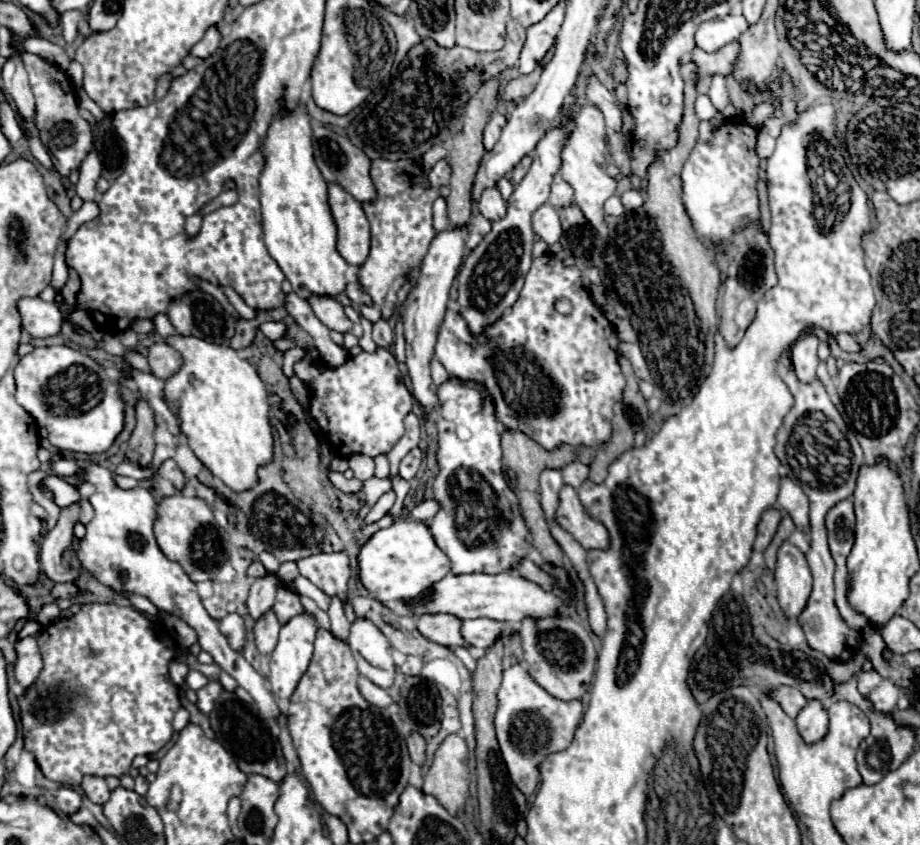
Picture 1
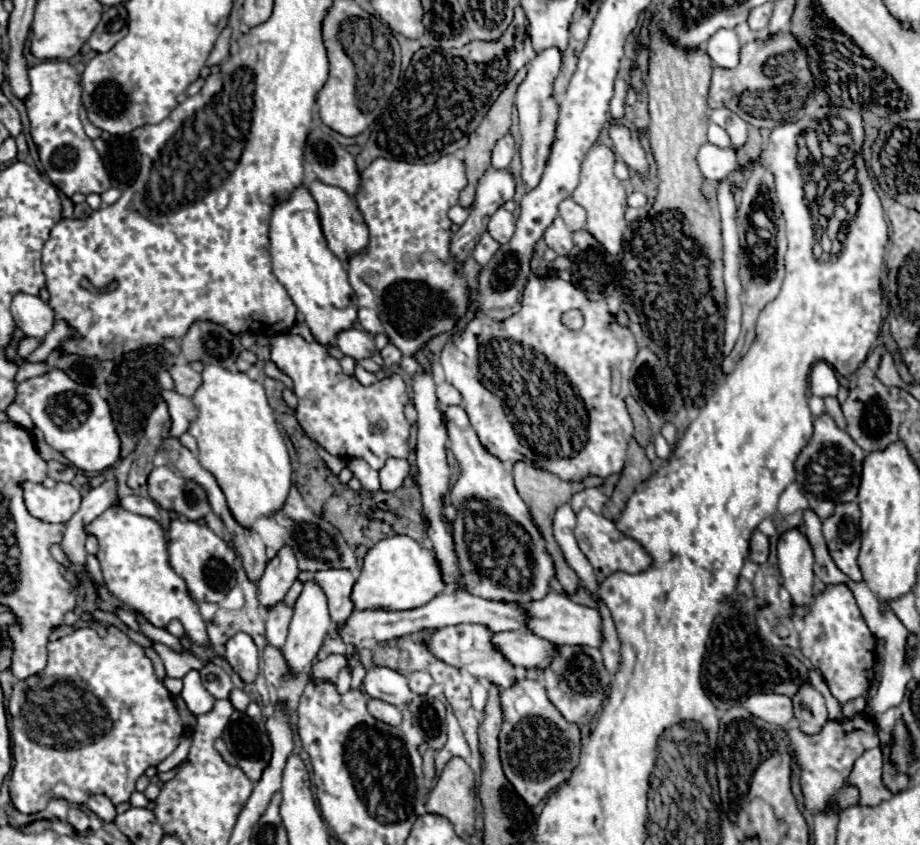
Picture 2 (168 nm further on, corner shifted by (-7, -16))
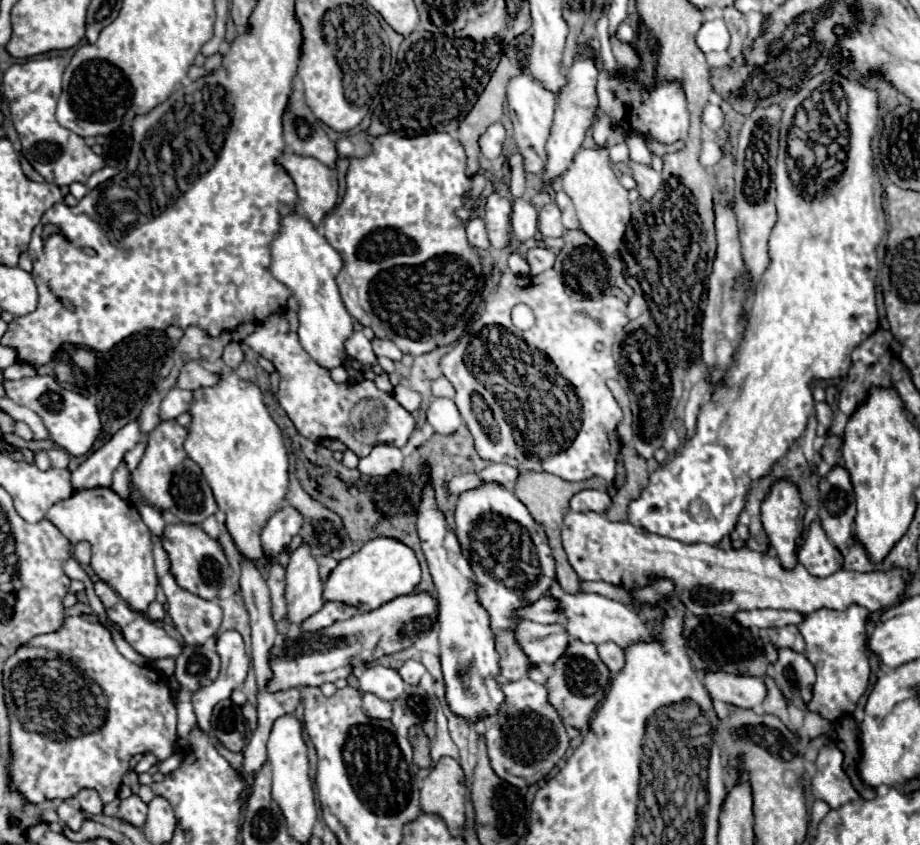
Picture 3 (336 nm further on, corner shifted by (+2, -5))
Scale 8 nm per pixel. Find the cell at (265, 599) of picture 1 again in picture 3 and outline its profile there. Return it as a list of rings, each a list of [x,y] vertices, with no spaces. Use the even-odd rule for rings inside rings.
[[[284,507],[282,511],[274,513],[266,527],[262,529],[262,551],[264,557],[270,563],[278,563],[278,555],[290,545],[292,537],[298,535],[302,527],[302,515],[292,509],[292,507]]]

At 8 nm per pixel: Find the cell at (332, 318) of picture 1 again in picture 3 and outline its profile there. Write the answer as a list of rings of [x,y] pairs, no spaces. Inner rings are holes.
[[[354,331],[352,337],[348,337],[348,341],[344,343],[346,347],[346,353],[366,365],[376,365],[376,355],[372,351],[372,345],[370,341],[364,337],[362,331]]]

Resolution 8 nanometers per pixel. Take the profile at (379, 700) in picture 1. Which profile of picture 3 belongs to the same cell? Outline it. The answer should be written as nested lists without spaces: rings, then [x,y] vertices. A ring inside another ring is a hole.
[[[372,693],[362,695],[362,709],[368,717],[374,717],[374,719],[390,719],[392,717],[392,703],[388,703]]]

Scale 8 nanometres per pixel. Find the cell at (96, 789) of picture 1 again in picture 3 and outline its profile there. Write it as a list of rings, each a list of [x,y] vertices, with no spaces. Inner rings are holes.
[[[82,789],[74,799],[76,799],[76,803],[78,803],[78,807],[80,807],[82,811],[88,811],[88,813],[92,813],[92,815],[102,813],[104,803],[100,801],[100,795],[98,795],[94,789]]]

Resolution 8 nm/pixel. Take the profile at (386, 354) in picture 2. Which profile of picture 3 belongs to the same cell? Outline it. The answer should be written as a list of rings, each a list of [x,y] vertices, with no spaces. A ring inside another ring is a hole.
[[[374,337],[372,339],[372,347],[374,347],[376,355],[384,355],[384,357],[388,357],[392,361],[400,361],[402,359],[402,351],[390,339],[378,339],[378,337]]]

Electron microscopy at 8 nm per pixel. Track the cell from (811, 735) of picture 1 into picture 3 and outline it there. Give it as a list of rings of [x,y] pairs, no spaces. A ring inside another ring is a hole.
[[[778,649],[778,661],[772,667],[772,679],[790,705],[808,711],[816,673],[802,653],[794,653],[792,649]]]

